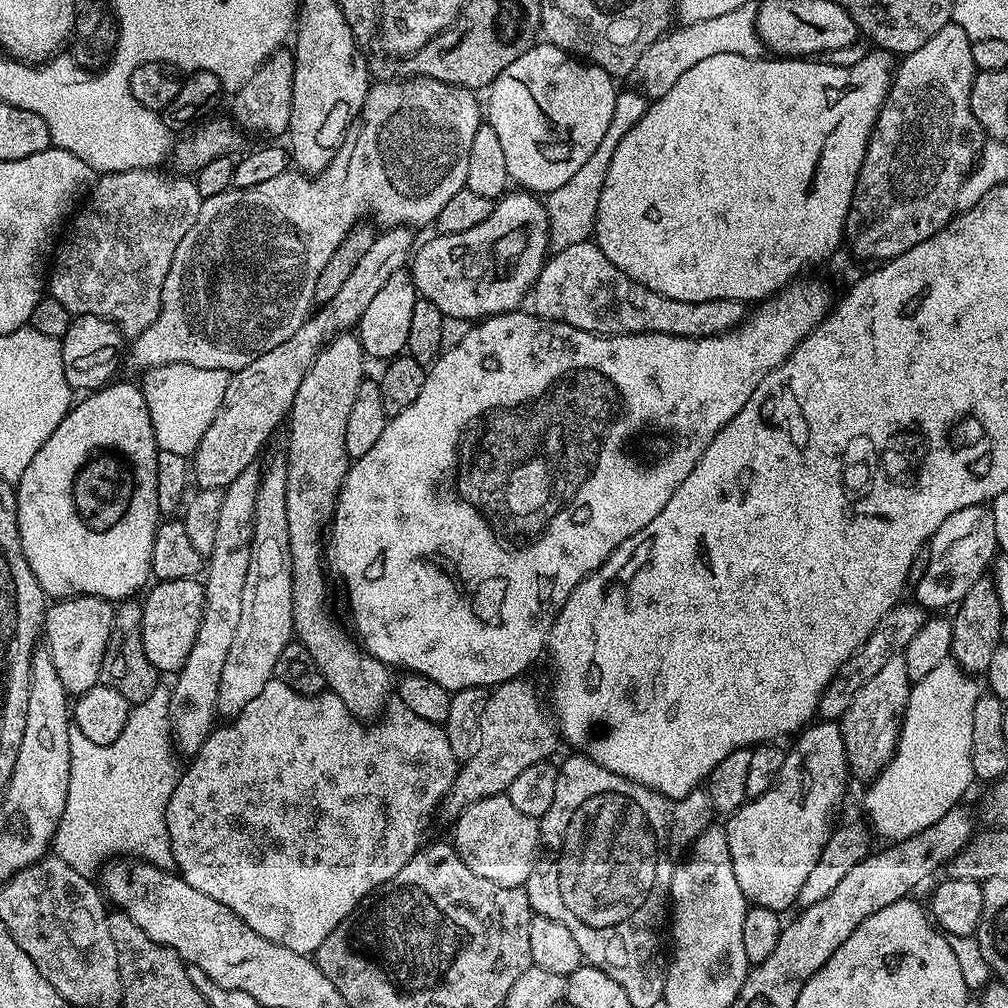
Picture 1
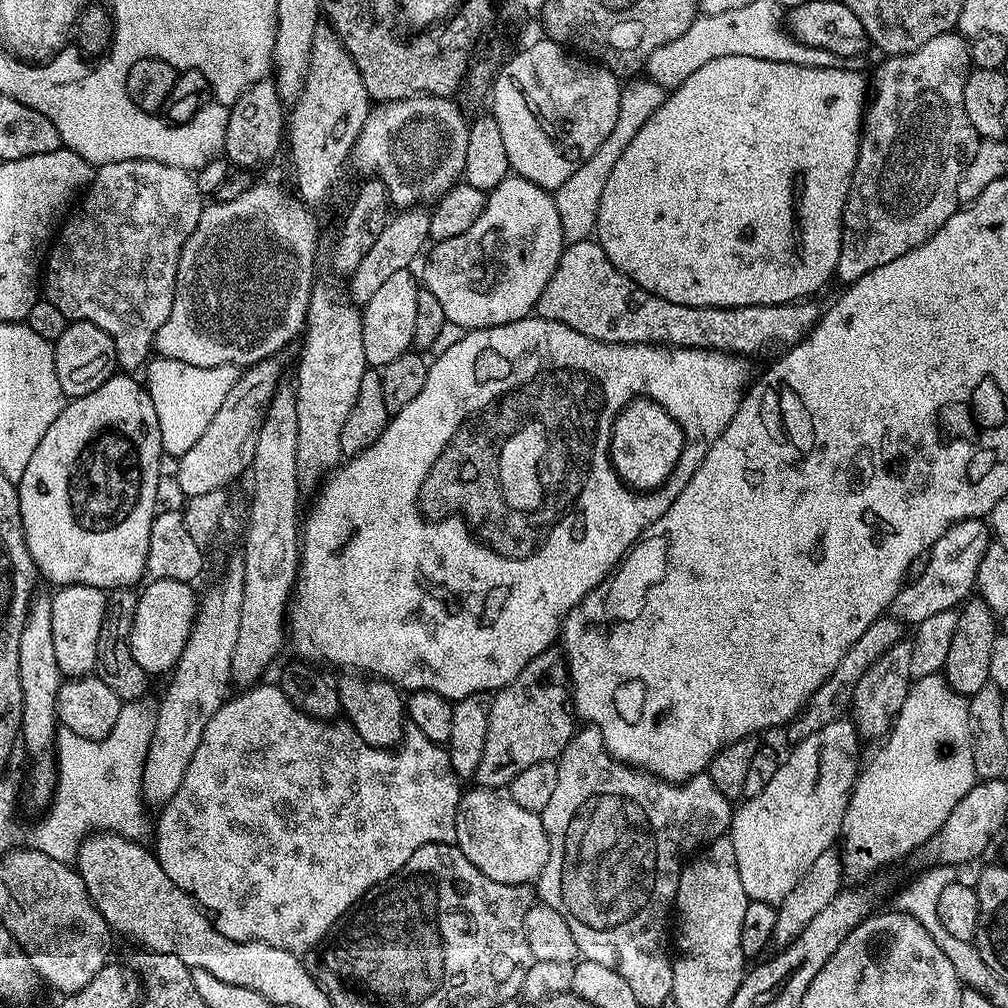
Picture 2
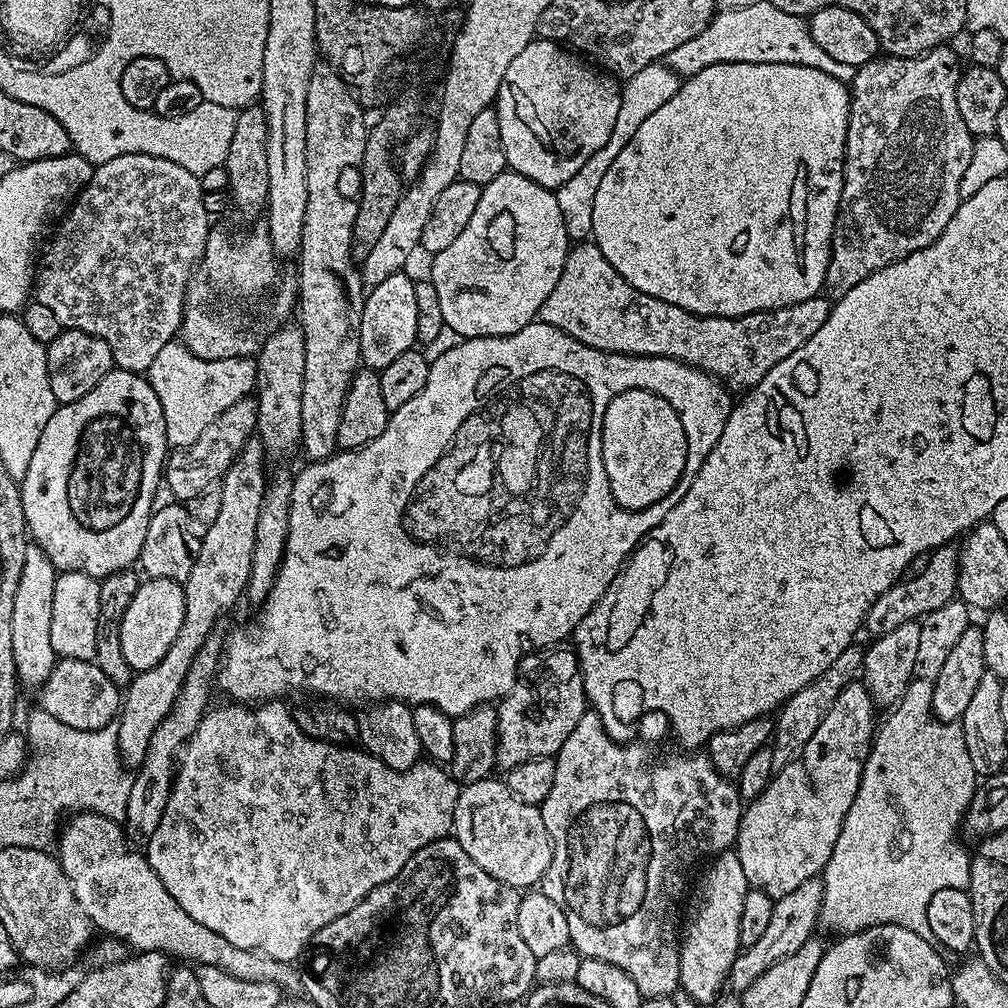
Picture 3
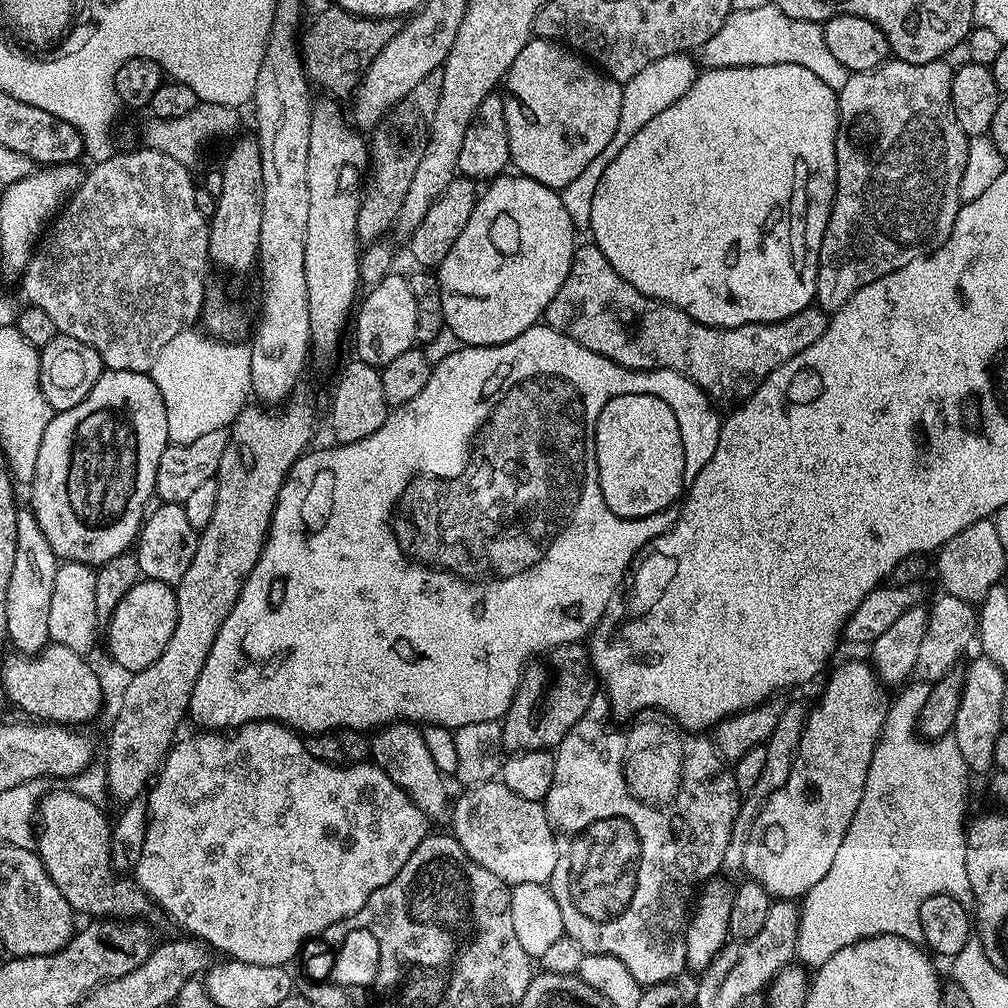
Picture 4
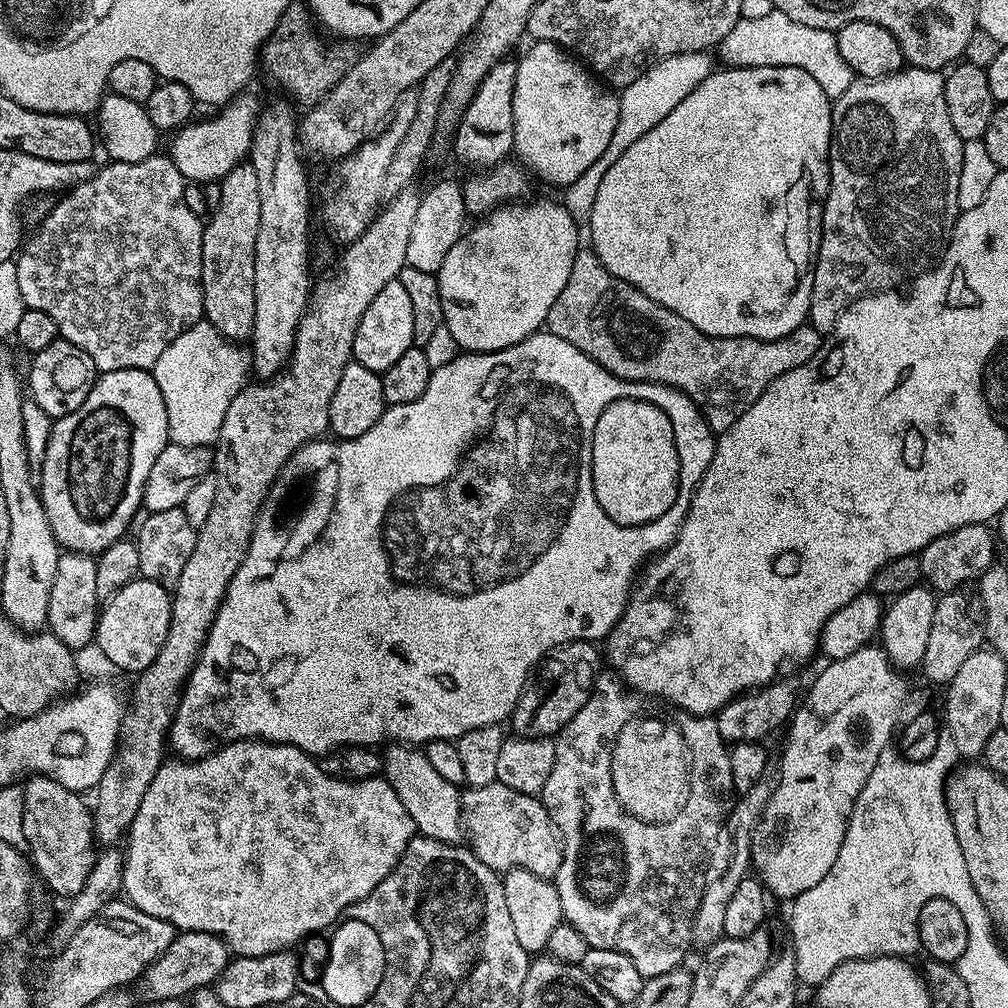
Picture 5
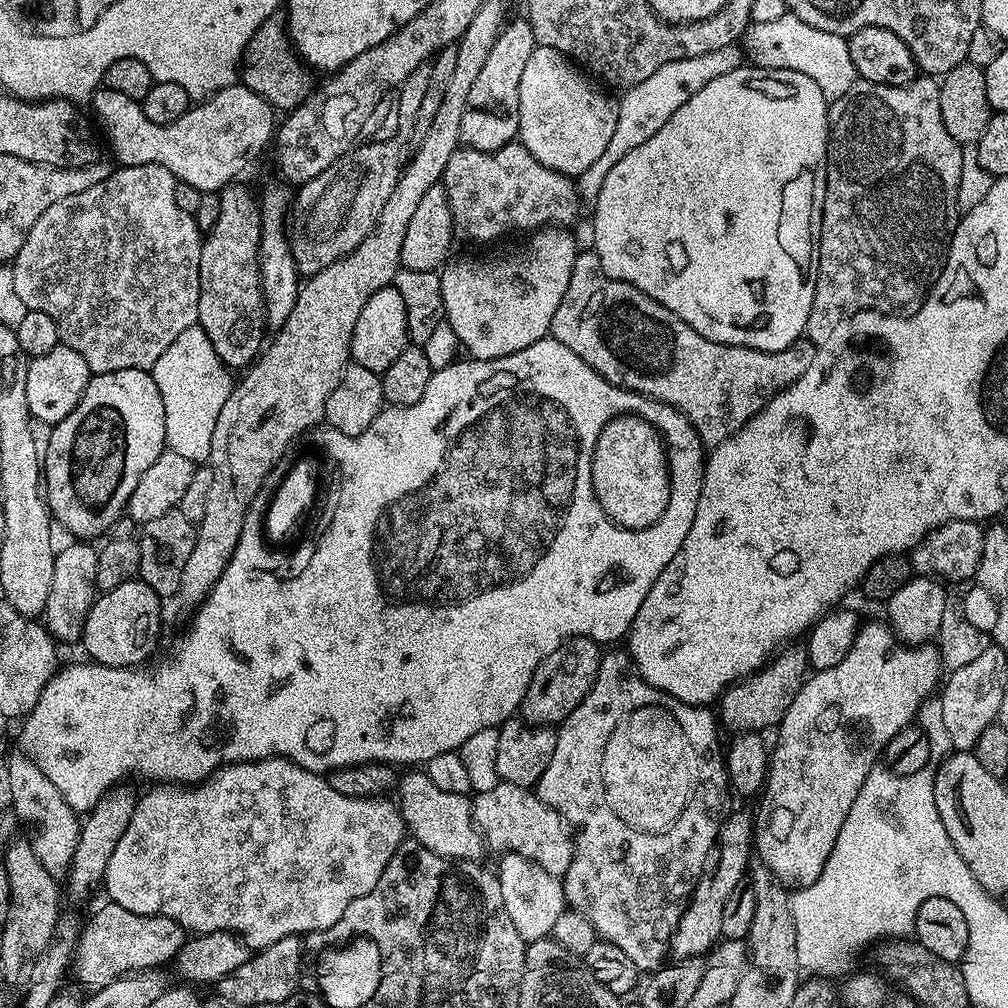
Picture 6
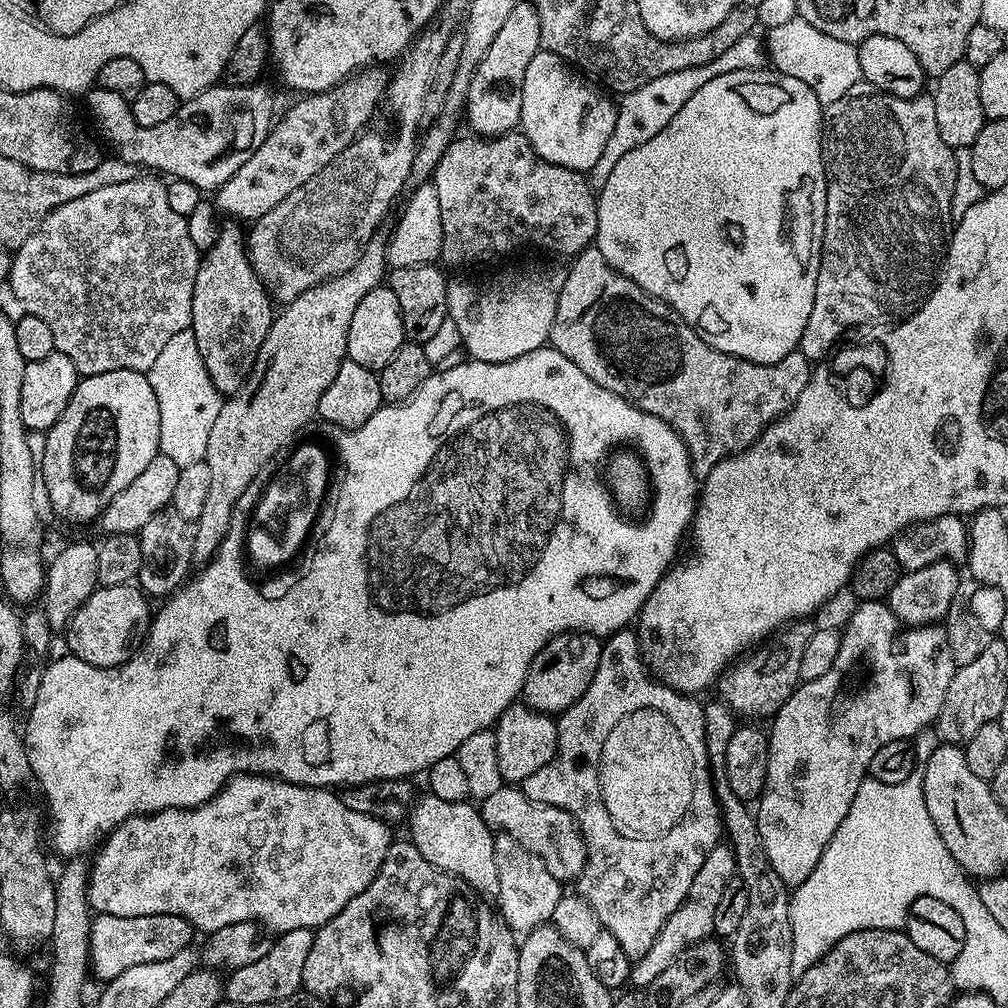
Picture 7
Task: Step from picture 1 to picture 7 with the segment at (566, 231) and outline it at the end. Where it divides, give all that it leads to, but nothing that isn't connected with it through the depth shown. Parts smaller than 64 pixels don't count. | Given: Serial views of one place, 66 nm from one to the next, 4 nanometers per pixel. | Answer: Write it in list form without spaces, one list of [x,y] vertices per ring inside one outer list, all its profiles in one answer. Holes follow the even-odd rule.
[[[749,34],[738,38],[734,46],[729,46],[724,53],[718,54],[714,62],[706,66],[690,66],[686,70],[674,70],[674,74],[662,74],[654,78],[654,82],[646,82],[646,86],[638,86],[638,90],[625,92],[619,97],[616,109],[616,121],[614,122],[614,134],[610,134],[610,142],[606,142],[606,150],[602,150],[602,155],[598,162],[594,162],[591,172],[587,173],[588,183],[593,189],[600,189],[610,178],[610,173],[614,171],[614,166],[622,158],[622,154],[630,154],[634,146],[642,146],[642,142],[650,142],[658,130],[663,130],[666,122],[686,106],[686,101],[698,91],[701,86],[706,86],[710,78],[718,74],[730,74],[734,70],[754,70],[763,68],[766,64],[766,44],[760,40],[756,34]]]

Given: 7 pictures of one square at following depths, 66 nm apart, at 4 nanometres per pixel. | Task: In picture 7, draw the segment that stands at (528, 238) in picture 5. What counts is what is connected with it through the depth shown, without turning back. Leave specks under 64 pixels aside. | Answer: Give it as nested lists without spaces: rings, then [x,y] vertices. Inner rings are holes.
[[[563,267],[548,268],[545,272],[520,272],[513,280],[497,284],[449,283],[448,318],[458,326],[463,351],[471,359],[501,364],[545,347],[552,334],[564,273]]]

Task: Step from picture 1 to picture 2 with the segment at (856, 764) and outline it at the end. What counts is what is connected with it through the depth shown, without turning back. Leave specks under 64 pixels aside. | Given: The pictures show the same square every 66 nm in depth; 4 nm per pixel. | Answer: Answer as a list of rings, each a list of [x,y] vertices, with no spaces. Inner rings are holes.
[[[903,638],[897,641],[862,674],[861,680],[857,682],[856,688],[853,689],[850,716],[855,723],[856,731],[860,733],[861,737],[877,736],[877,738],[883,738],[892,729],[896,716],[902,710],[902,702],[906,702],[908,689],[914,683],[910,674],[911,649],[912,645],[907,639]]]

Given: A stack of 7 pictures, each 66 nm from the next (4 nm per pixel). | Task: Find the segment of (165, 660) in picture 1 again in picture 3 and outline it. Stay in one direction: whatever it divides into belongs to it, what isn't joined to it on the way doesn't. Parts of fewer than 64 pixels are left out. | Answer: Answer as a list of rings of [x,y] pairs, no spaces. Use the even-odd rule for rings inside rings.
[[[148,578],[140,583],[138,594],[134,594],[134,598],[130,598],[130,606],[126,606],[120,627],[122,658],[126,658],[133,673],[150,670],[150,666],[158,666],[158,662],[166,658],[166,650],[174,646],[178,630],[182,630],[182,614],[185,610],[184,585],[181,581]]]

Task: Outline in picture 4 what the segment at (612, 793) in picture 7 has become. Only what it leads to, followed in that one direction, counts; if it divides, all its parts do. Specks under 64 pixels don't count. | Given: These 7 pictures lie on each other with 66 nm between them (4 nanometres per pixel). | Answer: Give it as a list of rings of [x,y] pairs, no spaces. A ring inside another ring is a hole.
[[[647,708],[637,715],[636,723],[625,739],[625,776],[629,791],[645,803],[664,804],[679,792],[685,748],[680,725],[657,708]]]

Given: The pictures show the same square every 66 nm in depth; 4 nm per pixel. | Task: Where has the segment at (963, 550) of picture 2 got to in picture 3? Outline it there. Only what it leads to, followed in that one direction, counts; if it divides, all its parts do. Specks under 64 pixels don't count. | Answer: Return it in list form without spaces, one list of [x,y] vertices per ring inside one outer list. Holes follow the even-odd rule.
[[[952,546],[937,548],[931,553],[930,566],[918,578],[907,577],[890,586],[870,606],[864,619],[864,628],[869,637],[875,638],[882,634],[890,634],[894,626],[902,626],[911,620],[919,621],[926,614],[938,610],[938,606],[946,606],[946,602],[957,599],[958,574],[960,573],[960,557],[957,549]]]

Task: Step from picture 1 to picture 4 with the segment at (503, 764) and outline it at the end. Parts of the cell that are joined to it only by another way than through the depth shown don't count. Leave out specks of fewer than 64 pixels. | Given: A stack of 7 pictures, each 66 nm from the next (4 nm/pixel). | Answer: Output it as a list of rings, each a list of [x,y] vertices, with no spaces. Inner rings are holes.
[[[583,643],[559,644],[543,653],[525,667],[520,685],[502,718],[504,747],[509,753],[529,748],[555,749],[566,738],[570,726],[586,714],[593,696],[598,692],[598,680],[590,674],[588,649]]]

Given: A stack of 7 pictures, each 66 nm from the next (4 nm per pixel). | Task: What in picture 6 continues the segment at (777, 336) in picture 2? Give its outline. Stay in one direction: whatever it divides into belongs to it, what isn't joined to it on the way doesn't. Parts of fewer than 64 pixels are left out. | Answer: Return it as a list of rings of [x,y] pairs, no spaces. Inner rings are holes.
[[[594,250],[577,251],[574,270],[570,270],[570,286],[566,286],[566,294],[562,294],[562,302],[558,302],[558,310],[554,310],[551,339],[562,342],[562,346],[570,346],[586,366],[590,366],[606,382],[619,388],[629,388],[632,392],[640,392],[653,400],[661,400],[680,413],[694,426],[700,436],[700,443],[715,446],[726,442],[754,414],[758,414],[766,406],[771,396],[788,388],[814,362],[817,345],[807,338],[795,340],[786,350],[763,352],[746,346],[730,346],[722,342],[710,342],[710,338],[702,338],[698,330],[686,326],[678,314],[666,310],[654,298],[642,294],[625,280],[615,280],[602,270],[602,262]]]

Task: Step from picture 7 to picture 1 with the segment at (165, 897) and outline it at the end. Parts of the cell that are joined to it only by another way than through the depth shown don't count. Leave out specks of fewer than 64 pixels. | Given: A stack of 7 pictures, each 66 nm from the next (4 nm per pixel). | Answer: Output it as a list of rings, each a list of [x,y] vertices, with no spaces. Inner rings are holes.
[[[275,678],[266,682],[262,694],[250,701],[246,710],[222,724],[213,727],[206,742],[187,761],[188,769],[179,773],[174,794],[170,794],[164,817],[170,834],[175,871],[186,882],[190,882],[194,890],[202,890],[202,894],[214,898],[214,902],[222,902],[222,906],[238,914],[238,918],[242,918],[250,930],[262,934],[262,938],[303,956],[315,954],[318,946],[326,942],[330,930],[337,928],[354,909],[359,908],[360,903],[390,878],[394,878],[394,874],[398,874],[398,870],[402,870],[402,866],[406,866],[406,862],[410,862],[412,855],[421,847],[428,815],[441,807],[458,771],[456,755],[454,750],[450,750],[450,738],[446,738],[441,725],[418,718],[418,714],[408,709],[399,698],[393,699],[385,707],[379,722],[367,724],[350,714],[342,698],[333,692],[325,690],[319,696],[303,696],[298,690],[286,686],[286,682]]]

